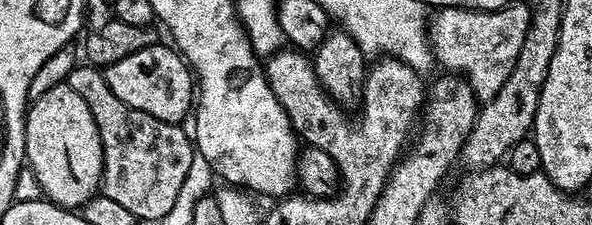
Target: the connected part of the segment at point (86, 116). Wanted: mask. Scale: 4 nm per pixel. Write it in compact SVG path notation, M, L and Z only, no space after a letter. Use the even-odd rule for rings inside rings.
M68 82L55 85L37 100L28 104L25 112L25 163L35 173L35 181L41 186L41 194L57 207L81 209L101 189L103 171L103 147L99 141L99 129L87 101L71 89Z

